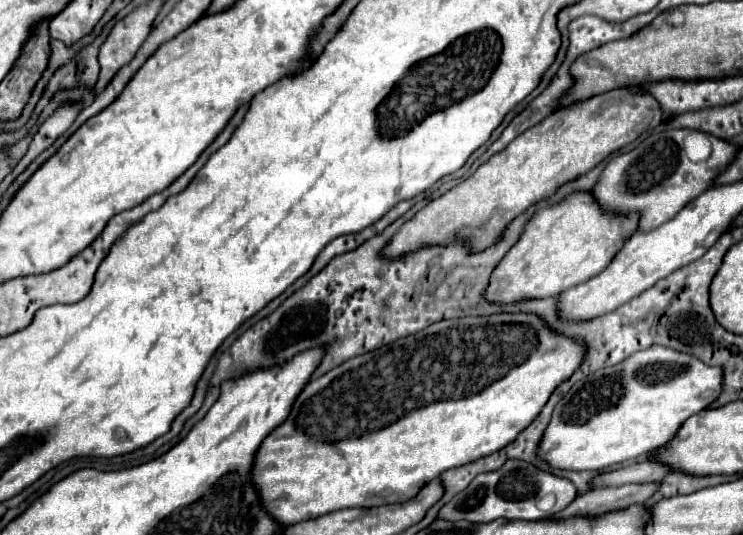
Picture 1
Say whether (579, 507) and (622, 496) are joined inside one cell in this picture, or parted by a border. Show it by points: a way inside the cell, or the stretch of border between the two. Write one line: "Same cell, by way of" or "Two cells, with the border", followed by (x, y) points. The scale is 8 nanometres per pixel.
Same cell, by way of (599, 499)

